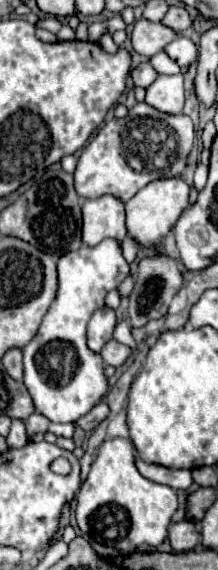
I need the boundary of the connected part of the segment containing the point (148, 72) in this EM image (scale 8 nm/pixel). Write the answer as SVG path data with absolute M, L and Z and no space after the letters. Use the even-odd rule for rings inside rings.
M140 63L136 69L132 69L130 75L132 75L136 87L148 87L148 85L152 85L152 81L158 77L156 69L154 69L150 63Z

